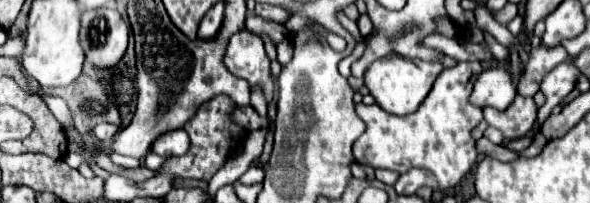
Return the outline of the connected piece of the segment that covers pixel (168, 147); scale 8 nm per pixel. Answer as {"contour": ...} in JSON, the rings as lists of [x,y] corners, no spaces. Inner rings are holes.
{"contour":[[[174,130],[172,134],[166,134],[166,138],[160,138],[156,146],[152,146],[152,152],[156,152],[162,158],[172,158],[172,156],[184,156],[190,148],[190,138],[186,130]]]}

